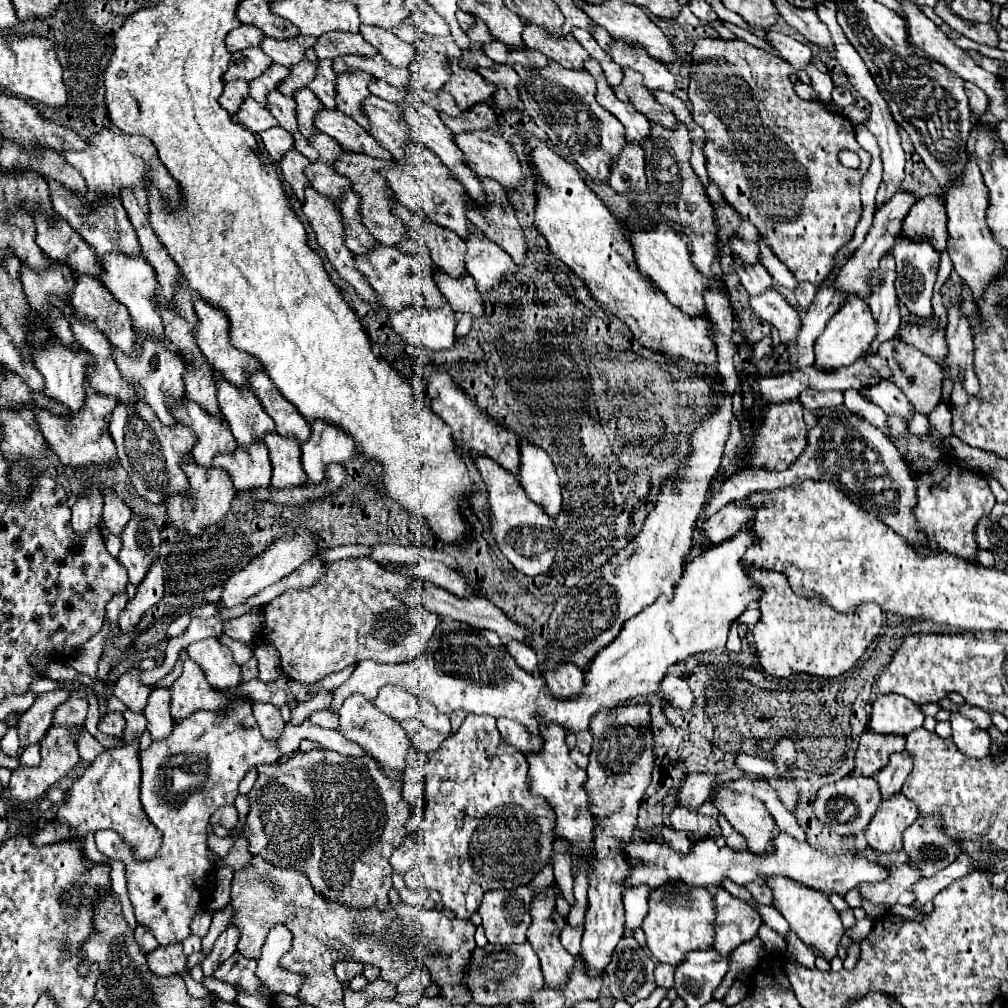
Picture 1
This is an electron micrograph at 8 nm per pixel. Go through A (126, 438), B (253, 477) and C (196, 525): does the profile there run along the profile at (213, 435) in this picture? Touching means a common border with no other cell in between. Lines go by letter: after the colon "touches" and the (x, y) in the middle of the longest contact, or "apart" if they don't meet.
A: touches (192, 433)
B: touches (221, 452)
C: touches (197, 464)

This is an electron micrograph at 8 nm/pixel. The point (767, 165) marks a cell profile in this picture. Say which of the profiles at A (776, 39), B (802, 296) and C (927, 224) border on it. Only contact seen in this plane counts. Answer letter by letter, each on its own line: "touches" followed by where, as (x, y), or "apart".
A: touches (785, 61)
B: touches (811, 282)
C: apart

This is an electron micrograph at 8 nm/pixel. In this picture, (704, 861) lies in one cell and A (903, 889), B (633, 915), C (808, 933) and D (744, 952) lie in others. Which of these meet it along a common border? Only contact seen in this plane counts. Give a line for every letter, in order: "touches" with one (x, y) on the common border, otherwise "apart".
A: touches (876, 862)
B: touches (639, 884)
C: touches (795, 881)
D: apart

